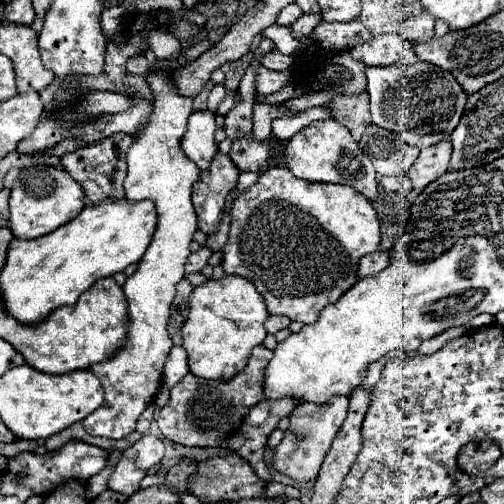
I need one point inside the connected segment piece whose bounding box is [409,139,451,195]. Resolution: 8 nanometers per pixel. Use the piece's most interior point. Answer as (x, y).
(432, 163)

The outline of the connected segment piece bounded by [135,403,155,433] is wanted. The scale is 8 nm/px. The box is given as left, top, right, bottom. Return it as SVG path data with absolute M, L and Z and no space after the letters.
M151 403L151 405L145 409L145 413L139 417L137 427L135 427L139 433L147 433L147 429L149 429L149 425L151 425L151 421L153 421L153 411L155 411L155 403Z

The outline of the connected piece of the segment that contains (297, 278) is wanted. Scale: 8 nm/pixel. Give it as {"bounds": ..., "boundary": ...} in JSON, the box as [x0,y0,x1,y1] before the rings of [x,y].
{"bounds":[223,169,379,323],"boundary":[[[269,169],[265,173],[261,173],[261,177],[257,179],[255,185],[251,185],[249,189],[245,189],[233,203],[231,207],[231,231],[229,231],[229,241],[223,249],[223,269],[225,275],[239,275],[249,279],[257,291],[263,295],[265,303],[267,303],[267,311],[269,315],[285,315],[291,321],[301,321],[301,323],[315,323],[321,309],[335,303],[345,291],[349,291],[357,281],[357,267],[361,257],[365,257],[367,253],[373,253],[379,249],[379,219],[377,213],[373,209],[373,205],[369,201],[365,201],[365,197],[361,197],[361,193],[357,193],[355,189],[349,189],[345,185],[309,185],[307,181],[301,181],[297,177],[293,177],[293,173],[289,173],[289,169]]]}

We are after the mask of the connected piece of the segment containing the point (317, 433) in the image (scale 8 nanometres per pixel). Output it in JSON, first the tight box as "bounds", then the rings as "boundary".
{"bounds":[273,397,349,483],"boundary":[[[333,397],[329,405],[313,405],[313,403],[297,405],[293,413],[289,415],[291,419],[289,429],[285,431],[283,441],[279,443],[279,447],[273,453],[273,467],[297,483],[315,481],[319,475],[321,463],[327,451],[331,449],[331,443],[347,417],[347,407],[349,407],[347,397]]]}

